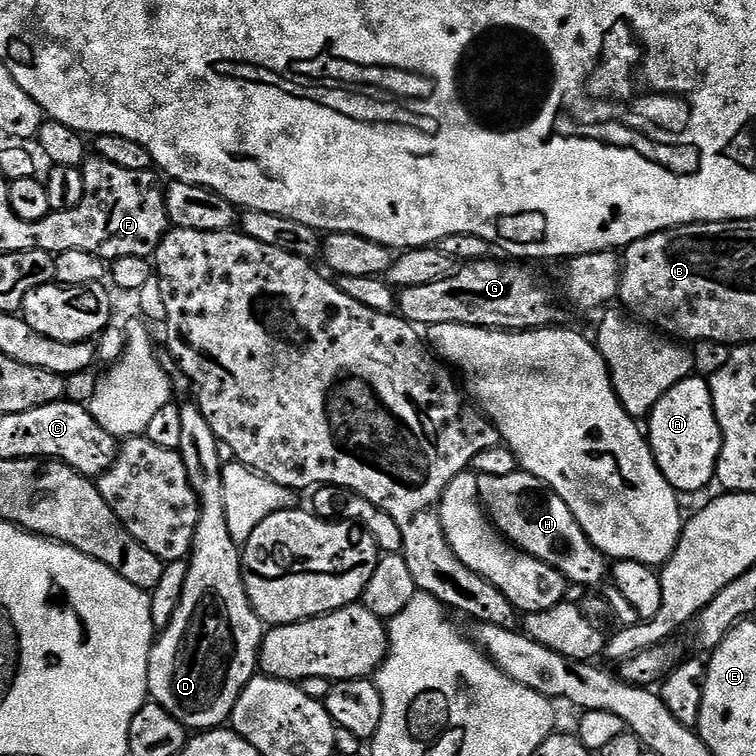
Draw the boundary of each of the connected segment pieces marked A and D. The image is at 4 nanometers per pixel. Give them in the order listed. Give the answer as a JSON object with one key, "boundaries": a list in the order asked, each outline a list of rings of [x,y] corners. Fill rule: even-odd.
{"boundaries":[[[[695,374],[688,375],[684,380],[678,382],[673,386],[670,391],[665,393],[659,402],[652,408],[651,412],[646,417],[646,439],[648,445],[652,448],[652,457],[656,459],[656,465],[662,470],[662,474],[666,478],[666,482],[670,482],[670,486],[676,489],[677,493],[682,492],[694,492],[697,494],[703,493],[702,490],[709,483],[713,483],[716,474],[716,464],[720,461],[720,451],[722,450],[722,434],[720,433],[720,427],[718,426],[718,418],[716,417],[716,411],[714,410],[714,402],[712,401],[712,385],[705,377]]],[[[181,403],[180,413],[182,442],[178,451],[186,466],[190,486],[194,486],[196,497],[200,500],[200,513],[198,530],[194,534],[188,560],[186,586],[180,595],[178,610],[174,610],[174,618],[168,623],[168,627],[155,637],[152,645],[152,653],[148,659],[148,695],[174,718],[178,718],[178,722],[185,728],[211,730],[221,727],[231,717],[242,690],[252,681],[252,677],[257,675],[260,643],[264,640],[266,628],[250,606],[244,589],[240,573],[241,545],[236,544],[234,538],[230,538],[230,526],[226,526],[226,498],[222,494],[224,464],[222,459],[220,460],[222,445],[217,440],[214,430],[210,430],[210,422],[206,422],[197,404]]]]}

